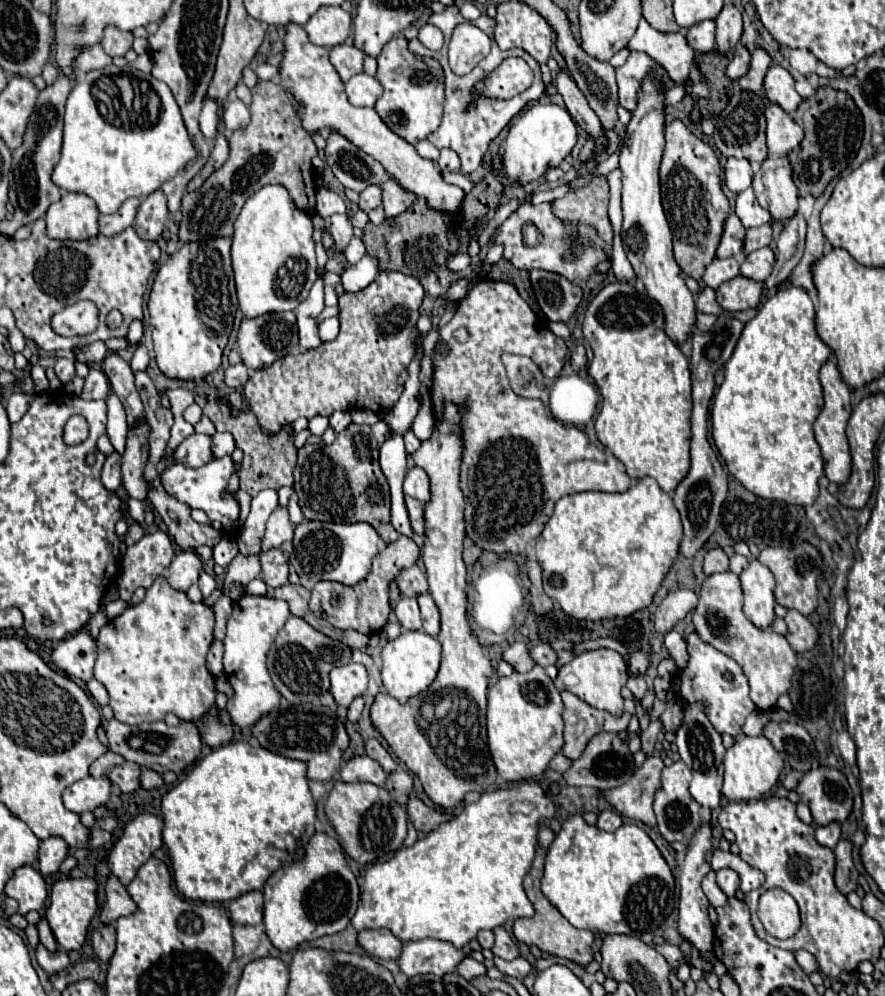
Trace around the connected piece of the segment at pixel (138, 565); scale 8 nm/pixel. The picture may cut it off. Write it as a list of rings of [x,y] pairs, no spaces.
[[[149,532],[137,544],[129,546],[121,560],[119,574],[119,596],[123,602],[131,604],[131,594],[135,588],[149,588],[153,580],[163,574],[163,570],[171,564],[175,550],[165,532]]]

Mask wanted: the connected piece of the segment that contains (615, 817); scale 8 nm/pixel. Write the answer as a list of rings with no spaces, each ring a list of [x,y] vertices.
[[[603,810],[603,812],[599,814],[599,820],[597,820],[597,826],[599,826],[601,830],[607,830],[607,832],[615,832],[621,824],[623,824],[621,816],[619,816],[617,812],[613,812],[613,810]]]

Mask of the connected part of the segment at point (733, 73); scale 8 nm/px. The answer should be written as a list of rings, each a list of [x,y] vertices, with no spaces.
[[[737,46],[735,48],[735,54],[727,66],[727,78],[731,80],[739,80],[747,70],[749,70],[749,64],[751,64],[751,54],[745,46]]]

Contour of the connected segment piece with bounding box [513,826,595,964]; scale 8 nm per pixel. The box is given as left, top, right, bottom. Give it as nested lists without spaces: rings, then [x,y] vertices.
[[[539,828],[539,834],[537,834],[537,854],[535,854],[535,860],[523,880],[523,886],[525,886],[525,892],[527,892],[527,898],[531,900],[533,908],[535,908],[535,916],[531,918],[517,918],[515,924],[513,924],[513,934],[519,942],[527,944],[527,946],[537,946],[539,950],[543,952],[549,952],[553,956],[561,956],[561,958],[567,958],[567,960],[573,960],[577,964],[589,964],[593,960],[593,952],[591,952],[591,944],[595,940],[593,932],[589,930],[579,930],[575,926],[571,926],[551,904],[549,900],[543,896],[541,892],[541,878],[543,878],[543,862],[545,862],[545,854],[547,854],[547,848],[549,844],[553,842],[555,834],[551,828]]]

